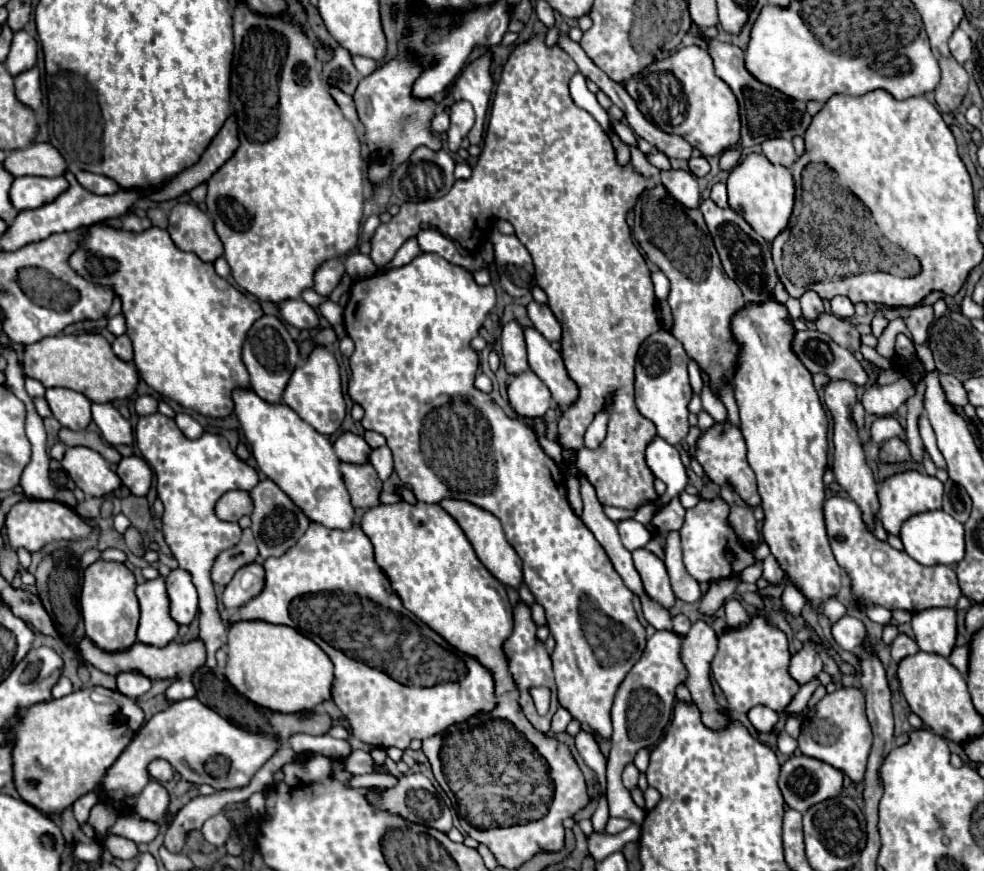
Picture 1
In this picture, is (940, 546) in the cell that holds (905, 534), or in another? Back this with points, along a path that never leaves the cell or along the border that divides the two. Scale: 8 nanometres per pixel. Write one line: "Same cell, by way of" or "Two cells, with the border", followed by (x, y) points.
Same cell, by way of (938, 549)

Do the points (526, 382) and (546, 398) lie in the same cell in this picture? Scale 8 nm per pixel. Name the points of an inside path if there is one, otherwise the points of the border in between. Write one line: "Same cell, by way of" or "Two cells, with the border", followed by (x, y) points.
Same cell, by way of (540, 396)

